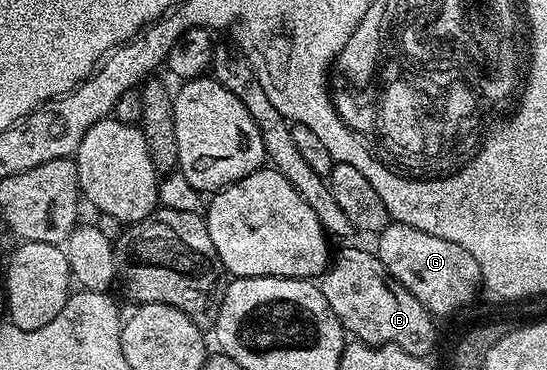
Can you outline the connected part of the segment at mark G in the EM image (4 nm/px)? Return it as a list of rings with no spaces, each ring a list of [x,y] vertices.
[[[391,221],[377,234],[376,242],[378,259],[386,271],[401,286],[408,288],[408,292],[412,292],[412,296],[424,304],[429,314],[450,314],[468,305],[482,286],[482,273],[480,264],[476,264],[476,256],[472,256],[472,252],[464,252],[460,244],[452,244],[452,240],[420,232],[420,228],[412,228],[412,224]]]

